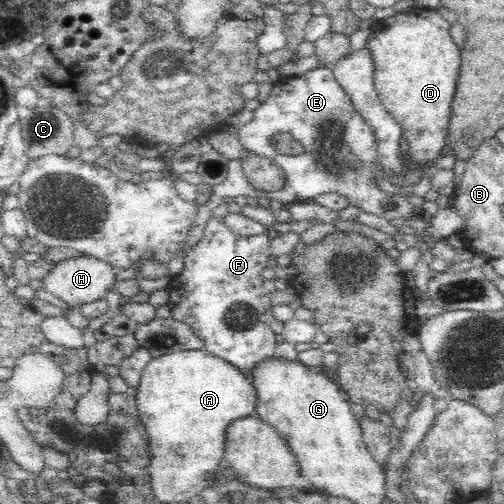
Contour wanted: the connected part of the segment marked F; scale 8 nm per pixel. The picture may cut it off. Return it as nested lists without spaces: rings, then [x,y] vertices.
[[[211,216],[204,236],[190,249],[184,269],[167,285],[171,314],[187,324],[202,344],[202,350],[232,364],[250,379],[258,365],[275,358],[278,344],[271,329],[271,294],[262,288],[261,272],[268,267],[270,244],[266,234],[240,236]]]

